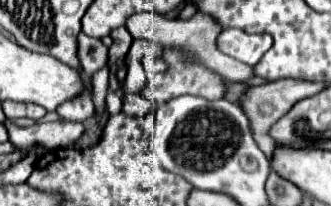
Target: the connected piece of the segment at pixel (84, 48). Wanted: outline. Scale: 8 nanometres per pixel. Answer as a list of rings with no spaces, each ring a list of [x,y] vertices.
[[[80,33],[78,59],[80,59],[80,67],[84,69],[84,73],[88,77],[92,77],[108,61],[108,47],[100,39],[94,39],[94,37],[88,37],[86,33]]]

